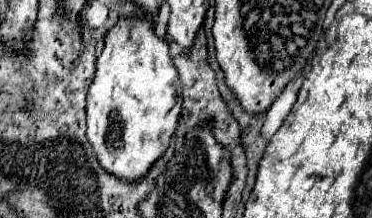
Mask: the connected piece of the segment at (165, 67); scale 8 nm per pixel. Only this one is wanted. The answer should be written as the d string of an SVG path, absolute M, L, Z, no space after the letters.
M136 19L118 21L116 27L108 31L104 51L98 55L96 77L90 85L86 105L88 141L94 147L94 153L102 169L106 169L110 175L126 183L138 183L142 177L146 177L146 173L150 173L154 163L170 147L180 117L178 105L180 105L180 81L172 65L168 41L158 39L148 21Z

